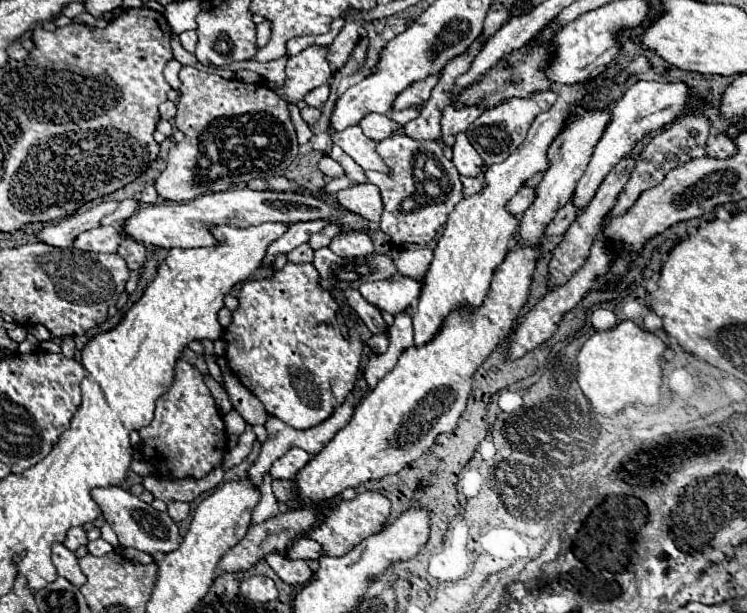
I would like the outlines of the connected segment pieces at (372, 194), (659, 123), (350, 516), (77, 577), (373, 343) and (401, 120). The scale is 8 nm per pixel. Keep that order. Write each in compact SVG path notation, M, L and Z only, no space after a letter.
M371 183L343 189L337 193L337 199L347 211L357 213L357 215L365 217L367 221L377 223L381 217L381 211L383 211L381 195L379 195L379 189Z
M637 81L635 85L631 85L621 101L613 107L613 117L611 123L607 125L603 137L599 139L593 157L583 173L583 177L577 183L577 189L571 197L573 205L577 205L577 211L585 209L585 205L589 205L589 201L593 199L593 193L599 189L601 181L605 179L605 175L619 163L619 159L623 159L625 155L629 155L633 151L633 147L651 131L661 129L665 123L671 123L685 107L685 99L687 99L687 85L685 83L659 83L659 81Z
M361 493L353 501L339 501L337 507L325 507L323 519L311 529L307 537L321 543L327 555L343 555L353 549L365 537L371 537L383 529L383 523L391 511L391 503L383 493Z
M53 543L53 565L57 567L57 573L71 581L75 587L81 587L85 583L85 575L81 573L77 565L77 557L73 551L69 551L63 543Z
M385 325L385 331L373 335L373 337L367 341L367 345L369 345L375 353L379 353L379 355L385 353L387 347L389 347L389 335L387 335L387 331L389 331L389 325Z
M423 103L419 106L411 106L402 111L392 111L389 115L389 118L397 121L401 125L406 125L408 122L414 120L418 117L420 112L424 109L426 103Z

